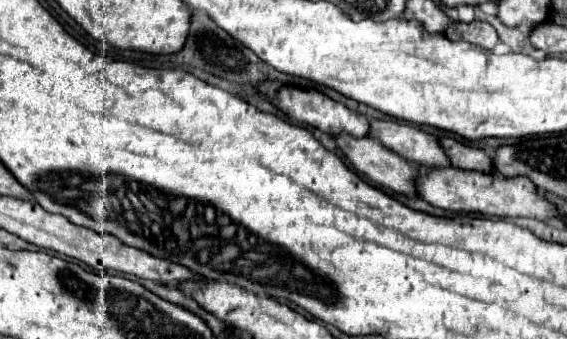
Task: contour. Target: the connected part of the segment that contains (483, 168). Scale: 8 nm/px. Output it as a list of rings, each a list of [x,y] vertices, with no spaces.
[[[439,138],[439,144],[443,146],[447,158],[451,160],[451,166],[463,168],[463,170],[479,170],[479,172],[493,172],[491,156],[485,154],[481,148],[467,146],[457,142],[455,138]]]

